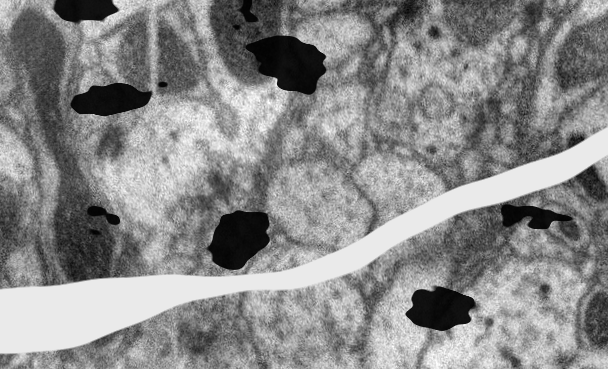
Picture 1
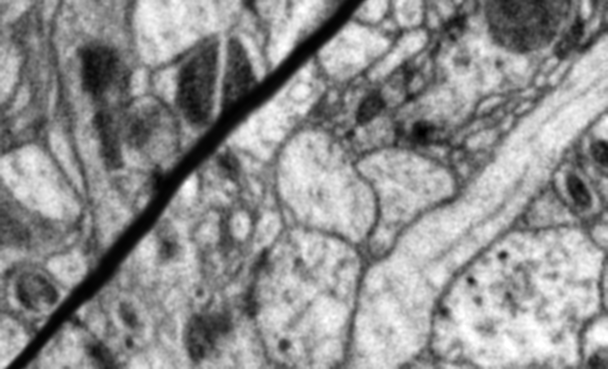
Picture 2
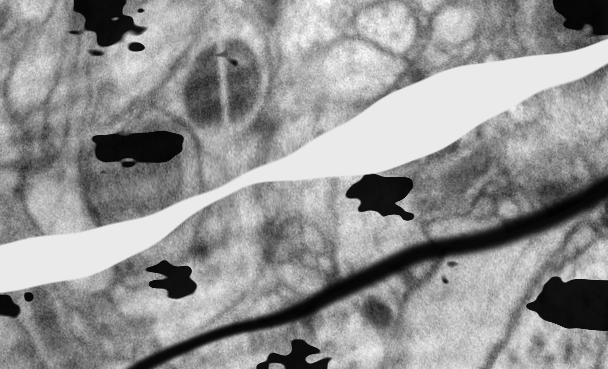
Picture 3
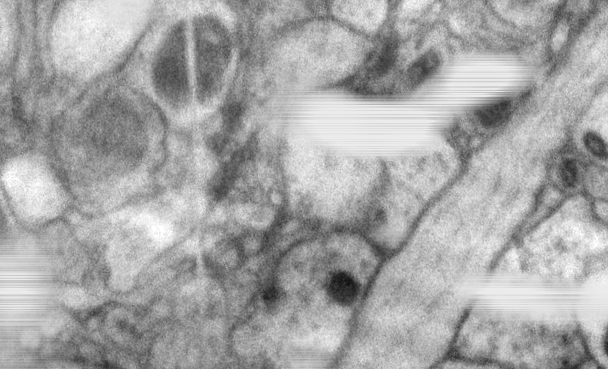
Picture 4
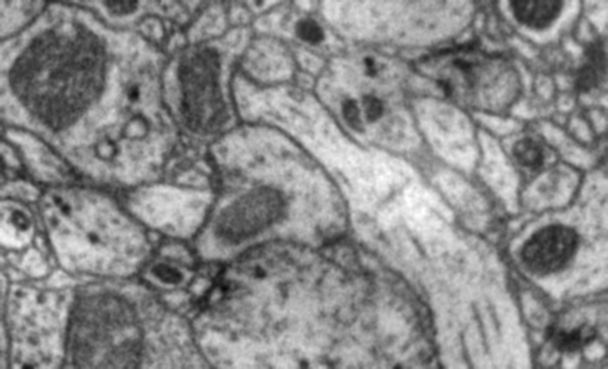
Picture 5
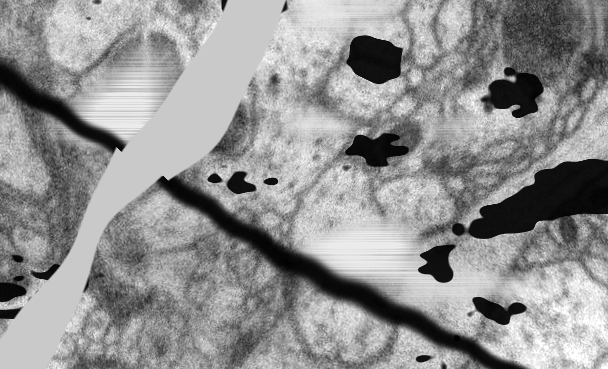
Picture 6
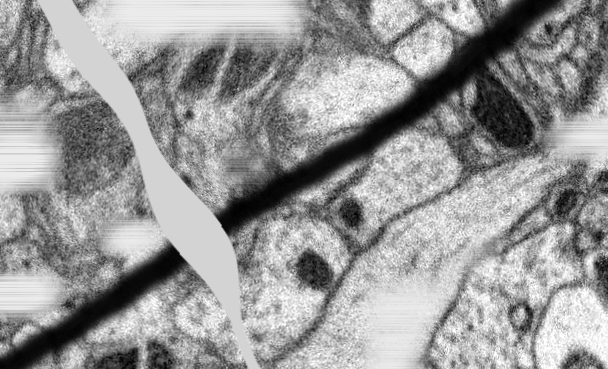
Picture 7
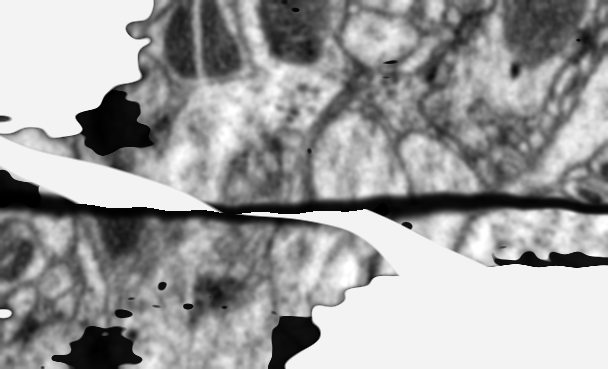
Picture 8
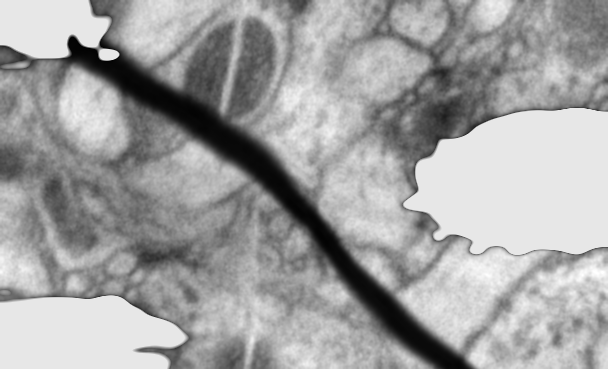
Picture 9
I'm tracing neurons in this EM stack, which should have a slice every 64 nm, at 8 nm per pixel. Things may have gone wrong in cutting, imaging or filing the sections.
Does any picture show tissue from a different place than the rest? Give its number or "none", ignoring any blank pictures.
5

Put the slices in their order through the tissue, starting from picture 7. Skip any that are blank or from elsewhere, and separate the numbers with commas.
7, 4, 3, 9, 6, 2, 8, 1

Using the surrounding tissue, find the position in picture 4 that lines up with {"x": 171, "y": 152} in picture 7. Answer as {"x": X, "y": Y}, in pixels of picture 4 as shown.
{"x": 161, "y": 150}

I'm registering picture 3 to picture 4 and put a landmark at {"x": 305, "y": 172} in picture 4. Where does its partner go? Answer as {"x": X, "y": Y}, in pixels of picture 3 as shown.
{"x": 353, "y": 242}

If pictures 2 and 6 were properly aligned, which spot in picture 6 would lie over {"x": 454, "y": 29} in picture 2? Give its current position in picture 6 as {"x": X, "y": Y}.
{"x": 471, "y": 66}

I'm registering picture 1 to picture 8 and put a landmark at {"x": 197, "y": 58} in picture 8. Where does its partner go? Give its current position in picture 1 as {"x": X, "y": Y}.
{"x": 152, "y": 75}

